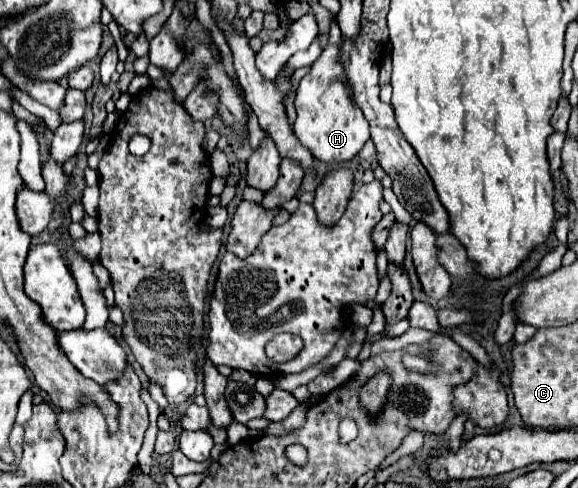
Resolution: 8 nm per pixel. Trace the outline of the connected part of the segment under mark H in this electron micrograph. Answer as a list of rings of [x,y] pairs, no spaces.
[[[336,18],[331,22],[329,42],[323,54],[311,64],[307,76],[301,78],[297,96],[295,96],[295,136],[303,146],[311,150],[311,154],[321,162],[349,162],[353,156],[359,154],[363,144],[369,140],[369,124],[355,106],[351,98],[351,86],[347,82],[345,68],[341,64],[341,30],[337,28]]]

